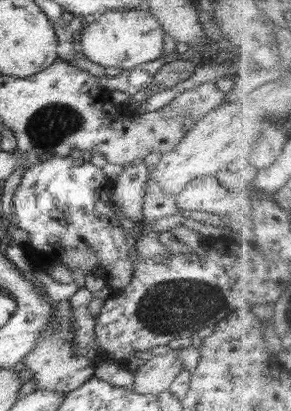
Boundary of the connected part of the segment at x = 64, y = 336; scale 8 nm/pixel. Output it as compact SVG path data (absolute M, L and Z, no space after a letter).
M69 300L53 303L54 321L49 323L49 330L39 334L36 348L28 353L17 366L21 373L24 369L33 372L32 378L36 381L35 390L58 391L67 395L75 388L81 387L94 374L95 361L87 359L72 350L75 339L75 326L72 323L72 310Z

